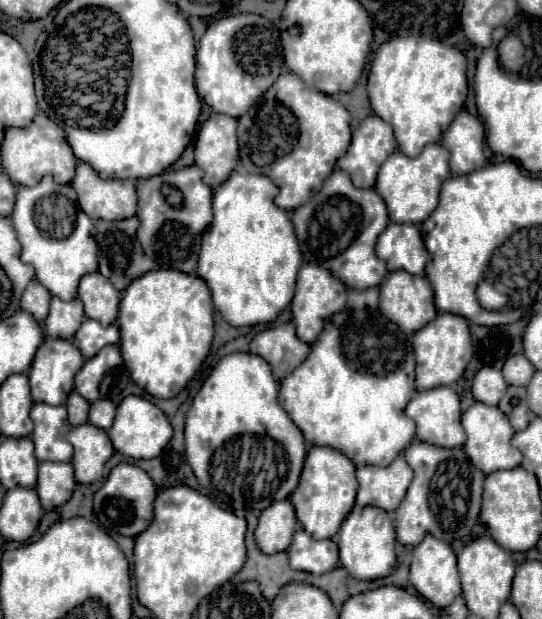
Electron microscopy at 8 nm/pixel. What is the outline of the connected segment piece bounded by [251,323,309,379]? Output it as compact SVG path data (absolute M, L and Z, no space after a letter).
M283 323L257 333L251 341L251 353L261 355L273 369L277 379L289 375L309 353L309 345L301 343L293 331L293 323Z

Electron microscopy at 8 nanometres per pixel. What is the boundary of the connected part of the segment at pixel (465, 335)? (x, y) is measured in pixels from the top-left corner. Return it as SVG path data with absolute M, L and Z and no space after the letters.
M439 313L431 323L427 323L421 331L413 335L413 353L416 361L415 385L417 389L429 389L429 387L455 383L463 375L469 359L473 357L469 323L461 315Z

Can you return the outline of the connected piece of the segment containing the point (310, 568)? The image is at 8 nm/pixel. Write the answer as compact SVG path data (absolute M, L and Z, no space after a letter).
M303 529L295 531L287 555L289 555L289 565L293 569L315 573L315 575L335 569L339 561L337 543L333 543L331 539L317 541Z

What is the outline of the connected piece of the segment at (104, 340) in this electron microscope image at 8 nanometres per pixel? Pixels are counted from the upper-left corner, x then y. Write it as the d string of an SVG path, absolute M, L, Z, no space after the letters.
M85 319L85 323L71 341L83 353L85 359L91 359L93 355L97 355L97 351L101 351L101 347L119 343L119 331L117 325L103 327L95 319Z

